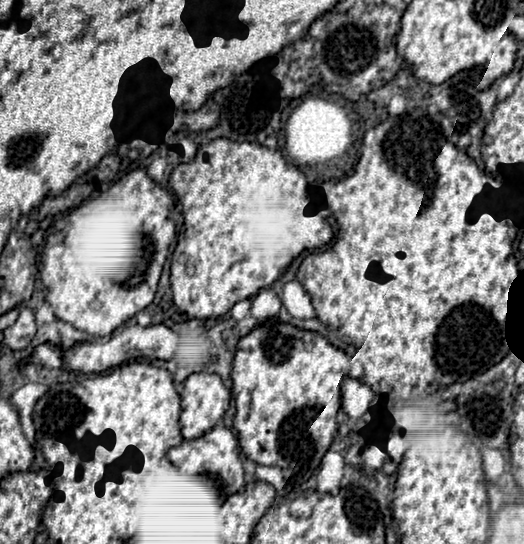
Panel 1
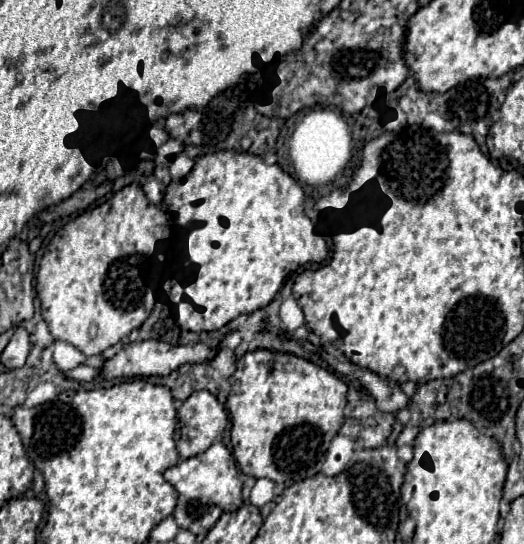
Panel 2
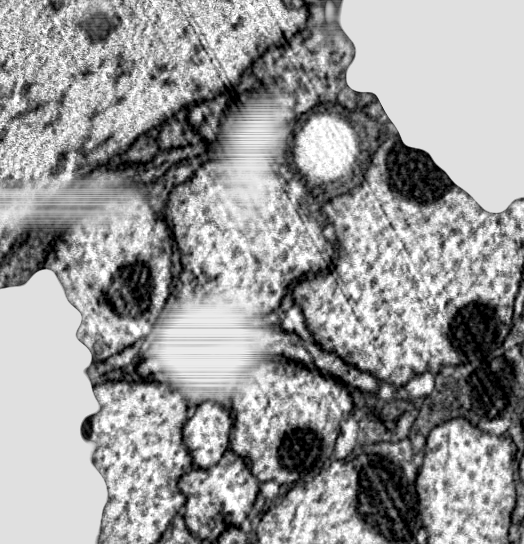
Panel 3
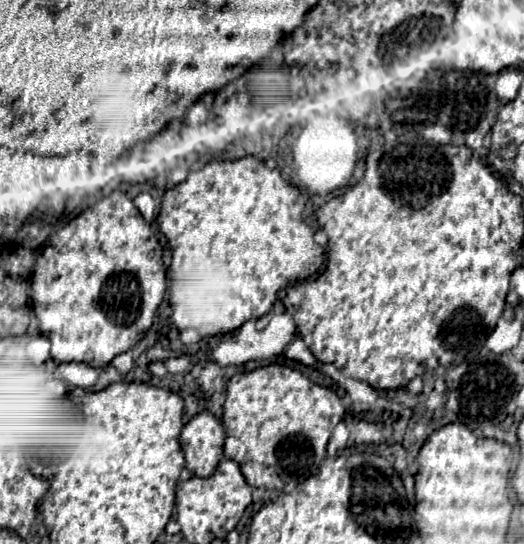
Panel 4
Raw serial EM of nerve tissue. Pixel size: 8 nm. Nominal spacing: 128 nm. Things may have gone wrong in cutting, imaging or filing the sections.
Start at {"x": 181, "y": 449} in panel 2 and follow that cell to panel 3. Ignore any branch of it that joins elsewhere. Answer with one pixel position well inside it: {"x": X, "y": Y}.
{"x": 206, "y": 436}

